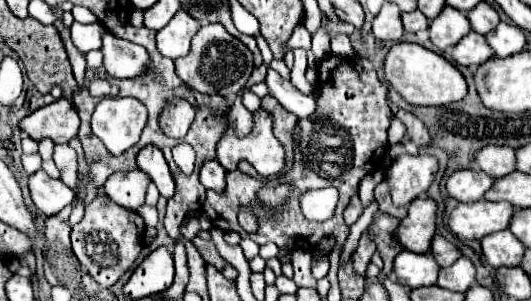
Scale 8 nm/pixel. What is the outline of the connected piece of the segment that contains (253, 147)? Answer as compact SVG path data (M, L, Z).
M256 110L254 112L254 130L246 136L246 138L236 138L232 134L232 128L228 126L228 130L224 132L218 148L216 148L216 154L218 154L218 162L226 168L226 170L236 170L238 168L238 162L240 160L248 160L260 176L268 178L268 176L274 176L278 174L284 164L286 164L286 154L284 154L284 146L278 142L278 138L274 136L272 132L272 114L268 110Z

